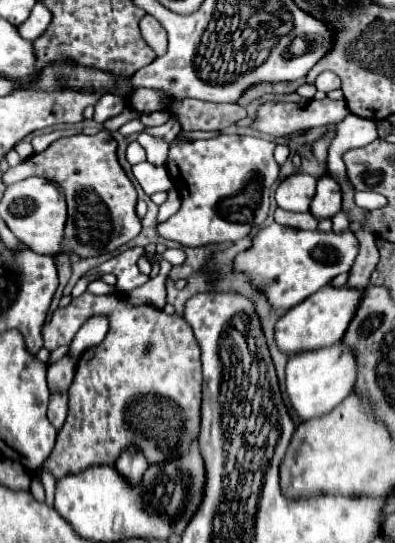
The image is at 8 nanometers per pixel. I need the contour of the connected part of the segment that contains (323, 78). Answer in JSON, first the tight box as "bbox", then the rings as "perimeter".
{"bbox":[315,71,341,93],"perimeter":[[[323,71],[323,73],[317,77],[315,87],[317,87],[317,91],[329,93],[329,91],[335,91],[335,89],[341,87],[341,79],[339,79],[335,73],[331,73],[331,71]]]}

